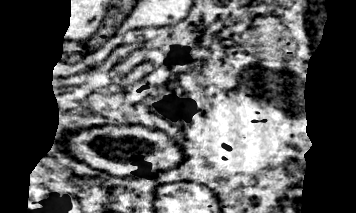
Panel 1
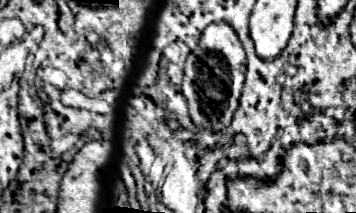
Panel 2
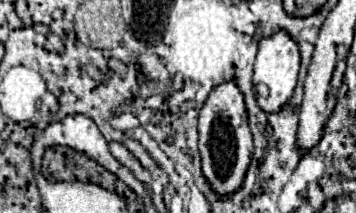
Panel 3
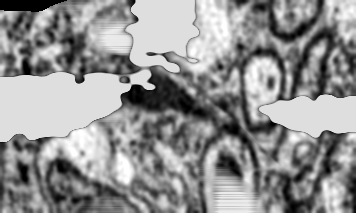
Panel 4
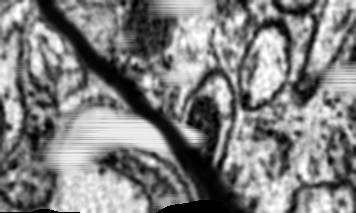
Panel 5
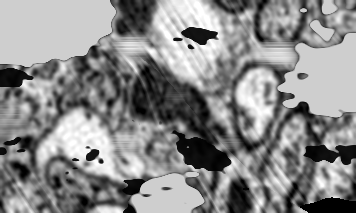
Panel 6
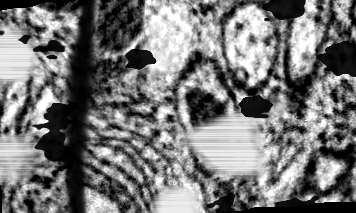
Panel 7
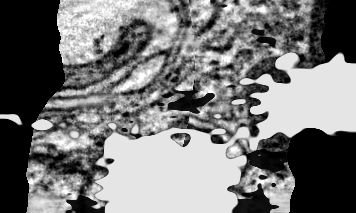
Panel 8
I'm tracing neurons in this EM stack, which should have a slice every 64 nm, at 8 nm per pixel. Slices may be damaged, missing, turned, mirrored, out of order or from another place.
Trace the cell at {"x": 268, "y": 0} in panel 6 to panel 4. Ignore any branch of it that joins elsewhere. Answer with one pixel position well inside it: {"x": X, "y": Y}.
{"x": 298, "y": 2}

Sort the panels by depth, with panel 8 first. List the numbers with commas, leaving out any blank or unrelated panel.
8, 2, 5, 7, 3, 1, 4, 6

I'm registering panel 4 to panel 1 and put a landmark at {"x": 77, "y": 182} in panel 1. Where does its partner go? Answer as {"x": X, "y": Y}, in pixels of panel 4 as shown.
{"x": 270, "y": 209}

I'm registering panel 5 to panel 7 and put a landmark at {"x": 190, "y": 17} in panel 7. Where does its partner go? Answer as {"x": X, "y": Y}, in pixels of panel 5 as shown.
{"x": 214, "y": 42}

